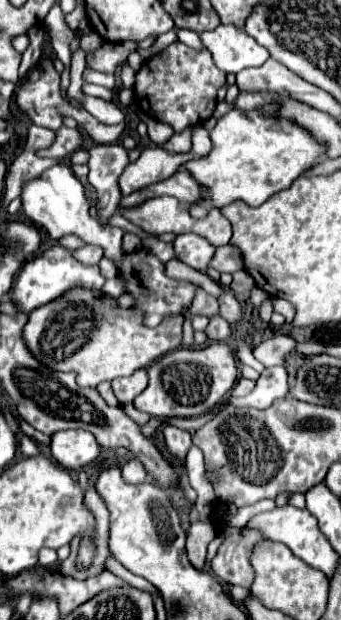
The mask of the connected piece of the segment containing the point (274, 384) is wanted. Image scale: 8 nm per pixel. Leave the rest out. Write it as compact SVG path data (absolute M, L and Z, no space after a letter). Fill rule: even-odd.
M280 367L264 369L256 381L256 387L246 397L232 397L232 405L236 407L254 407L254 409L266 409L272 405L274 399L286 397L288 393L288 373Z

